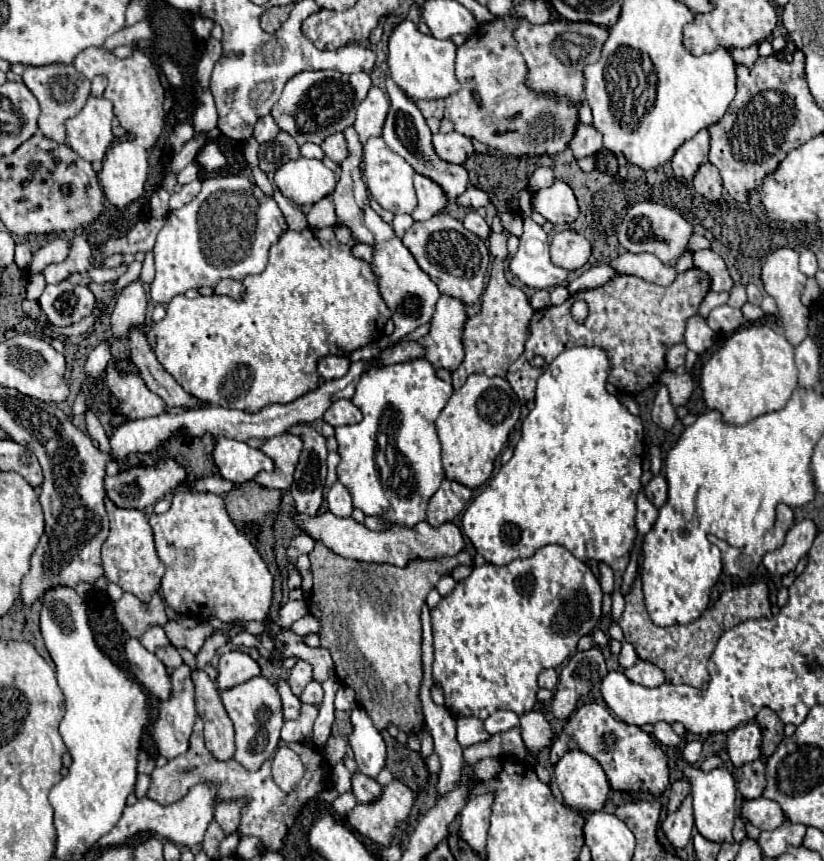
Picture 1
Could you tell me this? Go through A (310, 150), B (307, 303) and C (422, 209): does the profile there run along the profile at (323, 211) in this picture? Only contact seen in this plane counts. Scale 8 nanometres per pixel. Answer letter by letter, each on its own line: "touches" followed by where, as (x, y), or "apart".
A: apart
B: touches (321, 227)
C: apart

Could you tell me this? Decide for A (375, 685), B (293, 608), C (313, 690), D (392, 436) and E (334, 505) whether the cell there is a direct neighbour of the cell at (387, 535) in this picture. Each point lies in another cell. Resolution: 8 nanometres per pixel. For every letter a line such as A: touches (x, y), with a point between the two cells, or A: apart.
A: touches (385, 563)
B: apart
C: apart
D: touches (404, 526)
E: touches (337, 516)

